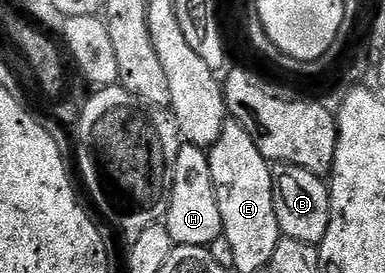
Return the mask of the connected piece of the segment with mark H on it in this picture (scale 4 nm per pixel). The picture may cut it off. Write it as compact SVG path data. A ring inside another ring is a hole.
M182 143L175 158L175 174L171 186L169 209L163 221L165 229L171 234L174 245L208 248L215 238L223 235L217 229L219 202L215 198L215 182L211 182L211 166L206 149L194 144Z

